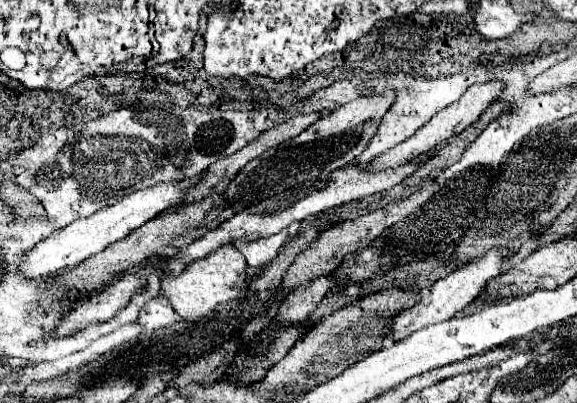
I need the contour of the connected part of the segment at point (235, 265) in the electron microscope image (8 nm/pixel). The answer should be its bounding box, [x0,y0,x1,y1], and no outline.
[160,247,248,323]

